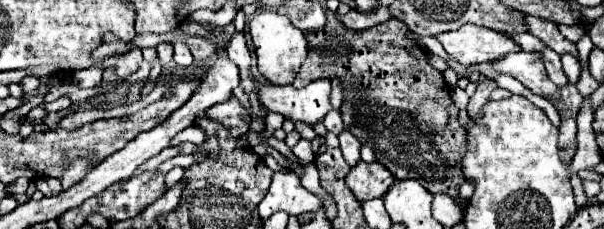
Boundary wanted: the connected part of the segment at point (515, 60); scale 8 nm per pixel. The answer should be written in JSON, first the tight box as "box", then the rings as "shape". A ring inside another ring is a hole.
{"box":[491,51,557,95],"shape":[[[525,51],[511,53],[499,61],[493,61],[491,67],[495,67],[495,71],[499,73],[513,75],[535,95],[555,93],[557,89],[557,85],[547,77],[547,71],[541,61],[541,53],[525,53]]]}

